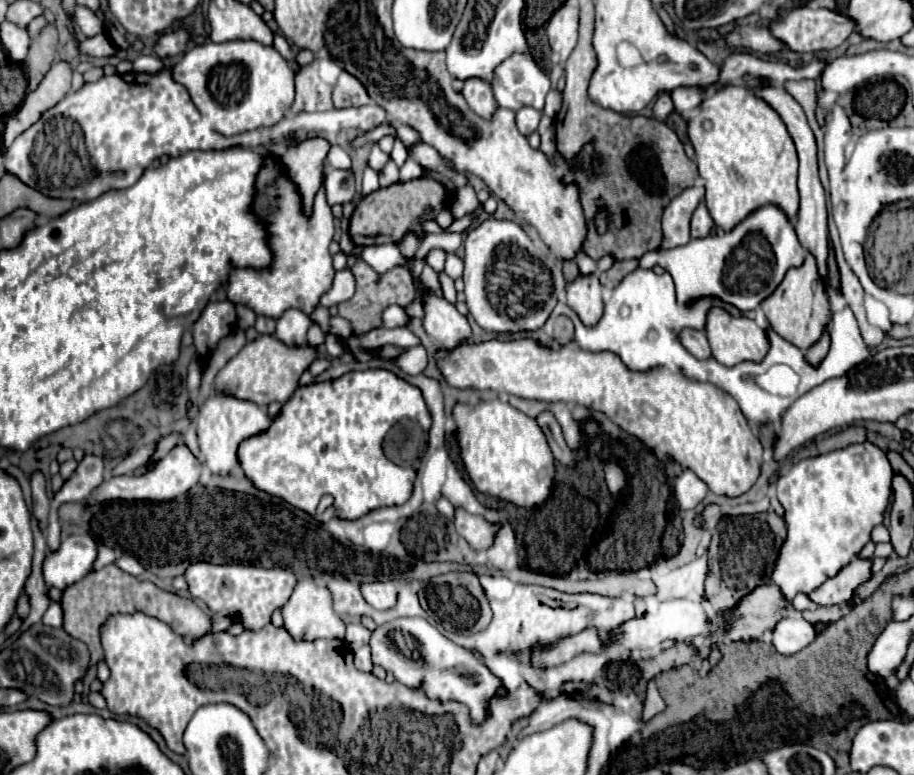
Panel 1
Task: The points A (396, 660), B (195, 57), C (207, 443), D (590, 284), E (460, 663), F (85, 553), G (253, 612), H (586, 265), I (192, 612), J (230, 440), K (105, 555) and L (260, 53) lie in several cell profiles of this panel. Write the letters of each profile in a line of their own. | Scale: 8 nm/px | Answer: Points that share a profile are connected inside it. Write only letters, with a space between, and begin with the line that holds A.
A E
B L
C J
D
F
G
H
I
K

